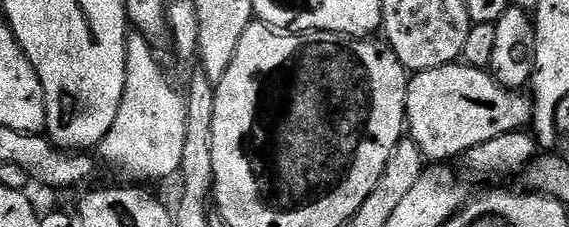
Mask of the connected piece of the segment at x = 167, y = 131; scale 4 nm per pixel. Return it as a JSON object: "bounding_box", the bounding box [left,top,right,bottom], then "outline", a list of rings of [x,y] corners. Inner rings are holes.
{"bounding_box":[100,32,186,178],"outline":[[[134,32],[126,39],[126,83],[120,112],[100,144],[102,158],[130,178],[170,178],[179,173],[184,160],[186,99],[170,83],[158,63],[155,47]]]}

